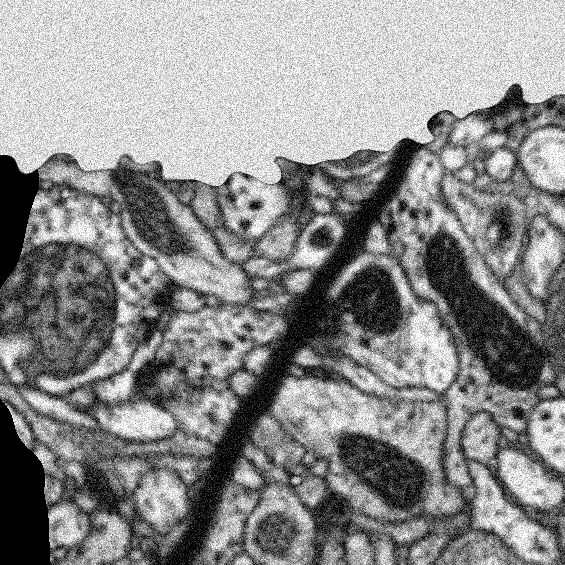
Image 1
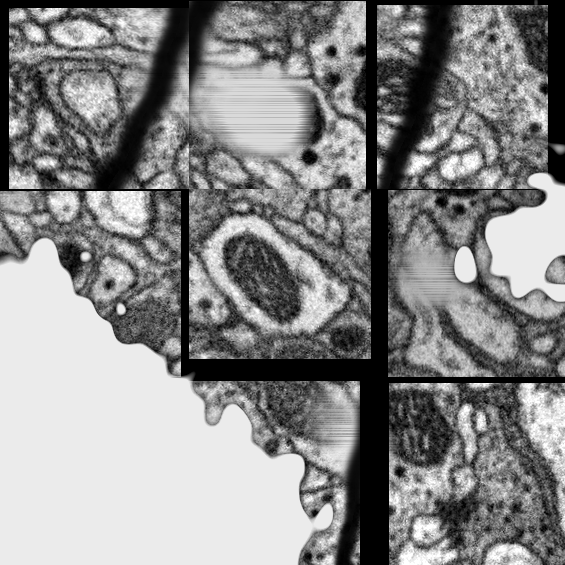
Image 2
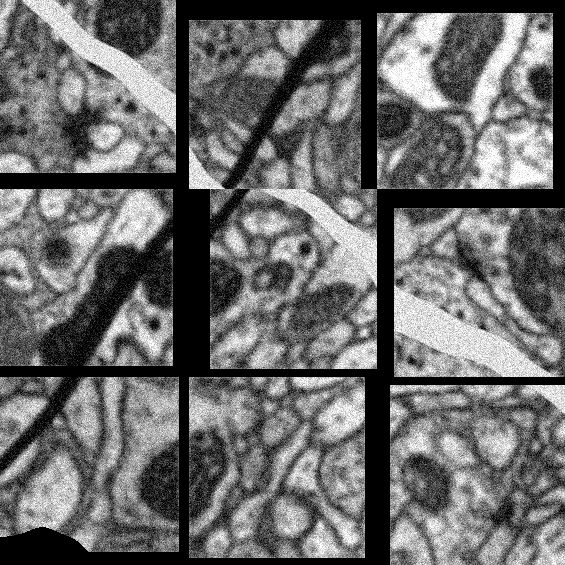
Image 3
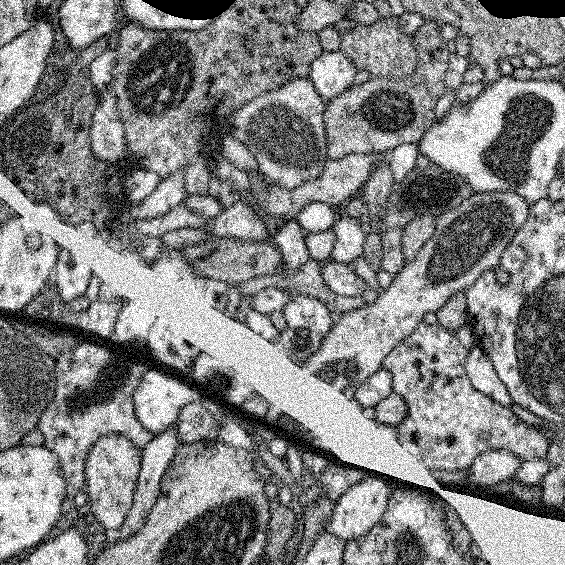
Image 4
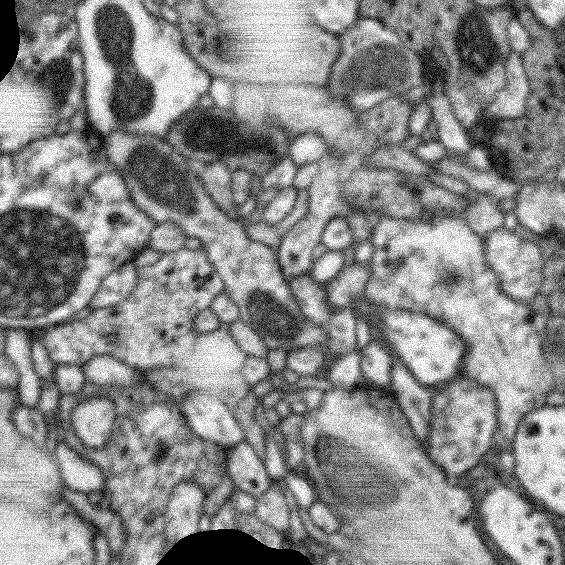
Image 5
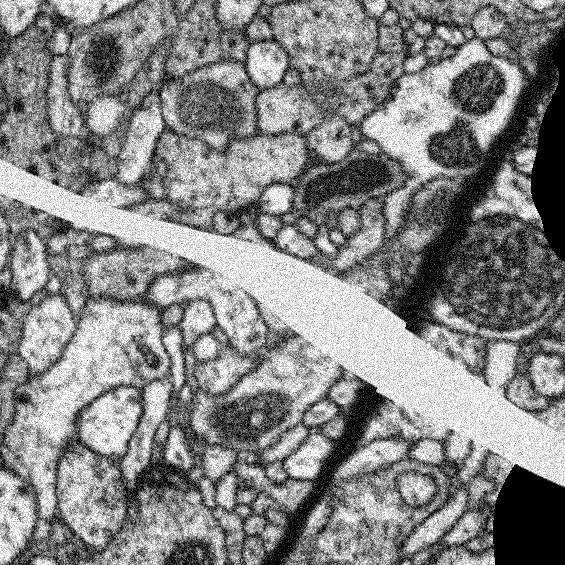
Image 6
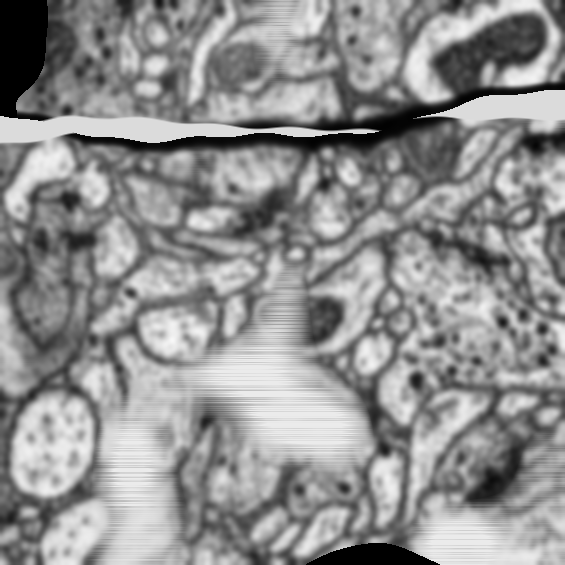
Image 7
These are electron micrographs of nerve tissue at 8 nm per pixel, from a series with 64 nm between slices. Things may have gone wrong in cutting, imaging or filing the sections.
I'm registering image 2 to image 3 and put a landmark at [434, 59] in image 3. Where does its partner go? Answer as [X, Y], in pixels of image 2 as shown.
[300, 289]

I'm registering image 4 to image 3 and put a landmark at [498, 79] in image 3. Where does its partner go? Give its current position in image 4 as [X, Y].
[551, 163]

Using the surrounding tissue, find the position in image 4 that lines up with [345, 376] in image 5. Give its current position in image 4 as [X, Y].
[224, 433]

